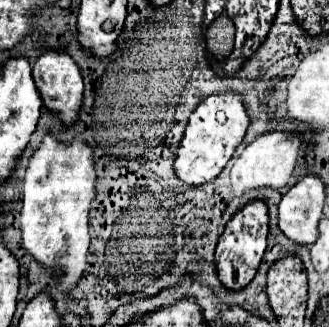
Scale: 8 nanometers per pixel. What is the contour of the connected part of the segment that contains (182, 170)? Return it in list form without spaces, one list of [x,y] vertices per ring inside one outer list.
[[[235,92],[215,94],[203,100],[197,106],[197,110],[191,114],[191,120],[185,128],[173,164],[177,178],[183,180],[187,186],[203,186],[213,178],[217,178],[231,160],[235,148],[241,144],[245,130],[249,126],[249,116],[245,112],[241,98],[243,96]]]

